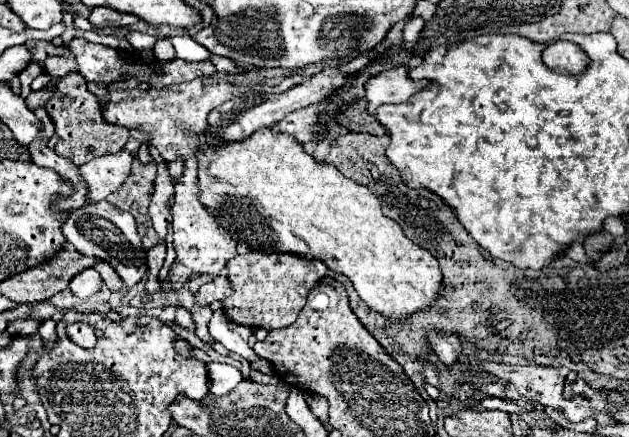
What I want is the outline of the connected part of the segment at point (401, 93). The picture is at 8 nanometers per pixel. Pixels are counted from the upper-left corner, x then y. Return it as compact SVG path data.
M396 67L392 71L384 71L372 77L366 83L366 99L368 99L368 113L376 115L376 109L384 103L402 103L408 101L416 91L428 89L434 83L428 79L408 79L408 67Z

